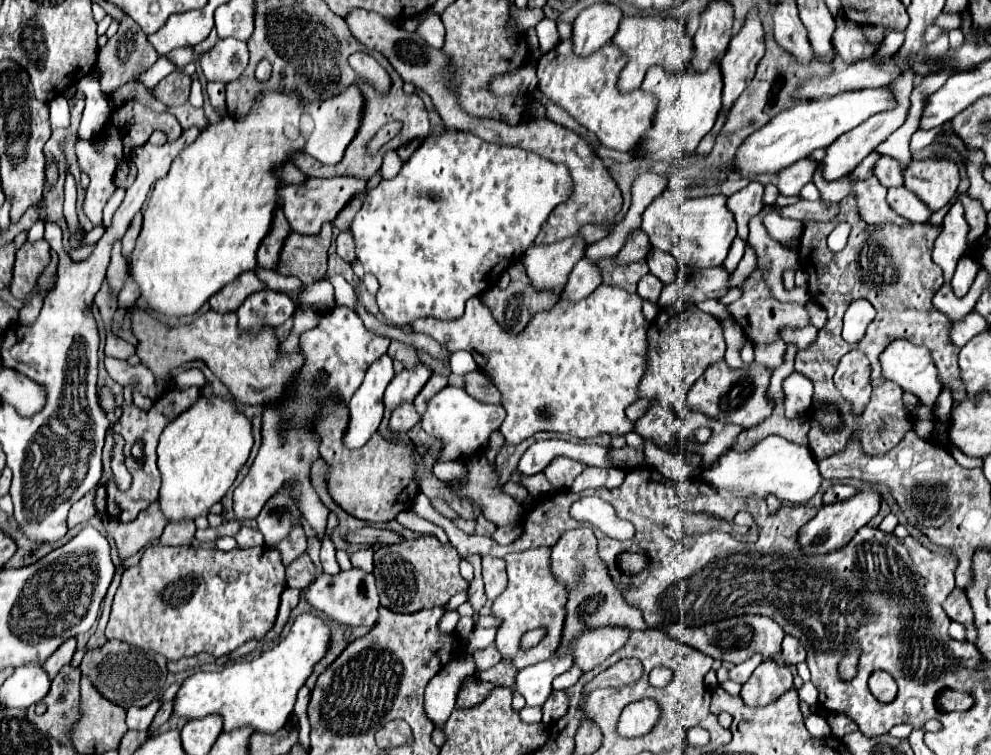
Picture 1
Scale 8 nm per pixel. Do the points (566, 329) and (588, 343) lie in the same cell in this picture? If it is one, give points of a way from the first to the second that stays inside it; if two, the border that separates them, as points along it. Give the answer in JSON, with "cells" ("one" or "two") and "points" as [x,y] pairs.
{"cells":"one","points":[[576,339]]}

